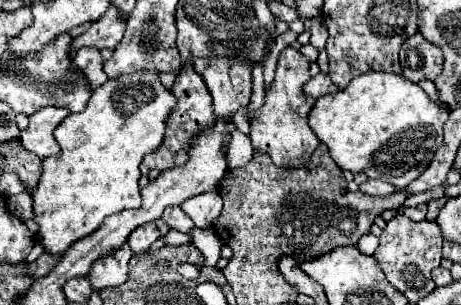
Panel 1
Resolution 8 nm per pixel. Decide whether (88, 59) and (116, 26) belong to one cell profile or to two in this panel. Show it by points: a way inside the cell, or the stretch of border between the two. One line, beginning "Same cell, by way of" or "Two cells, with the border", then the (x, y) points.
Two cells, with the border (71, 57), (73, 57), (73, 55), (75, 55), (76, 53), (76, 50), (80, 50), (80, 48), (92, 47), (100, 51)

